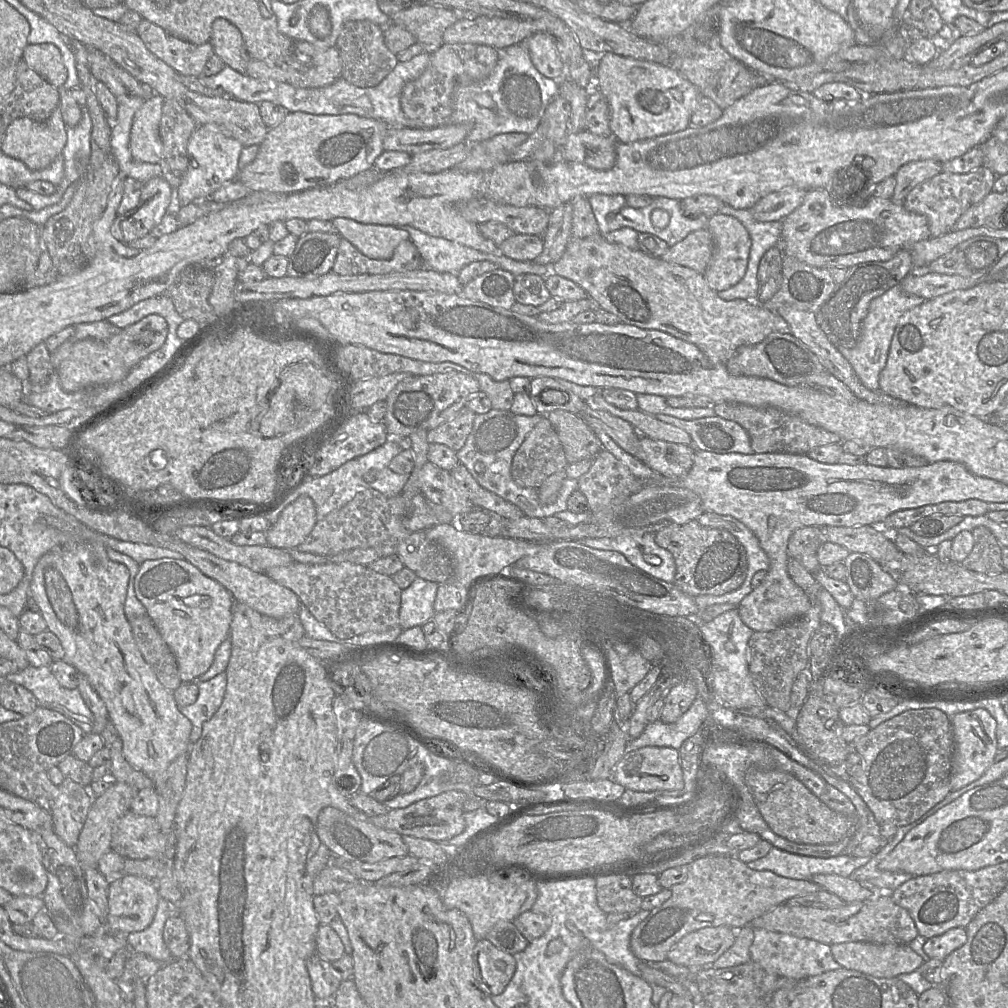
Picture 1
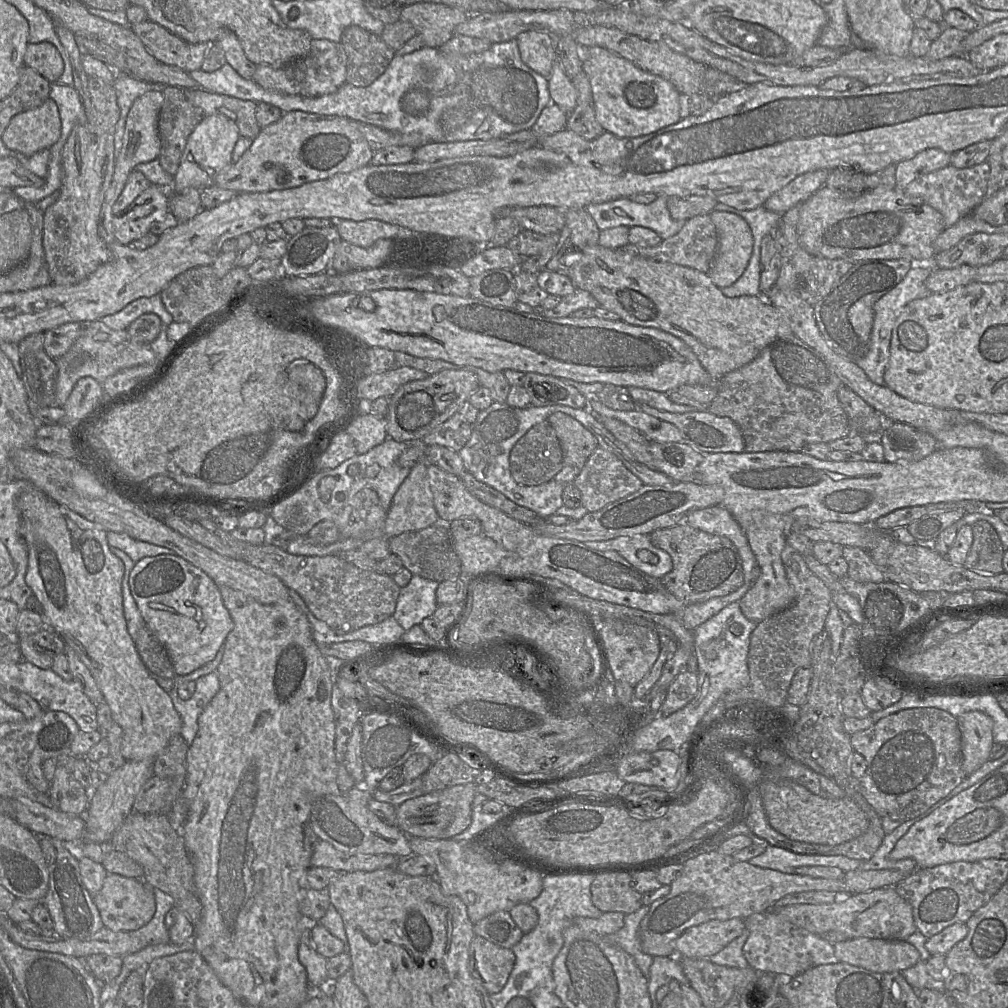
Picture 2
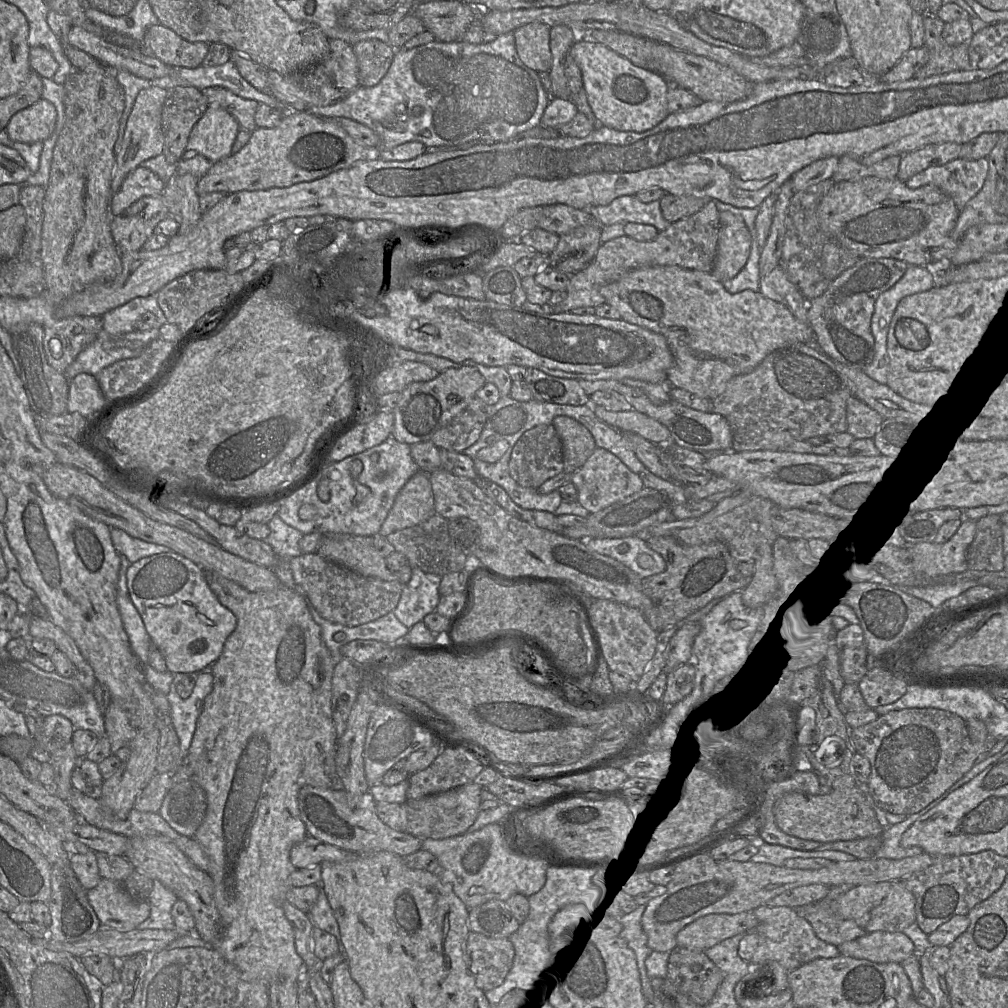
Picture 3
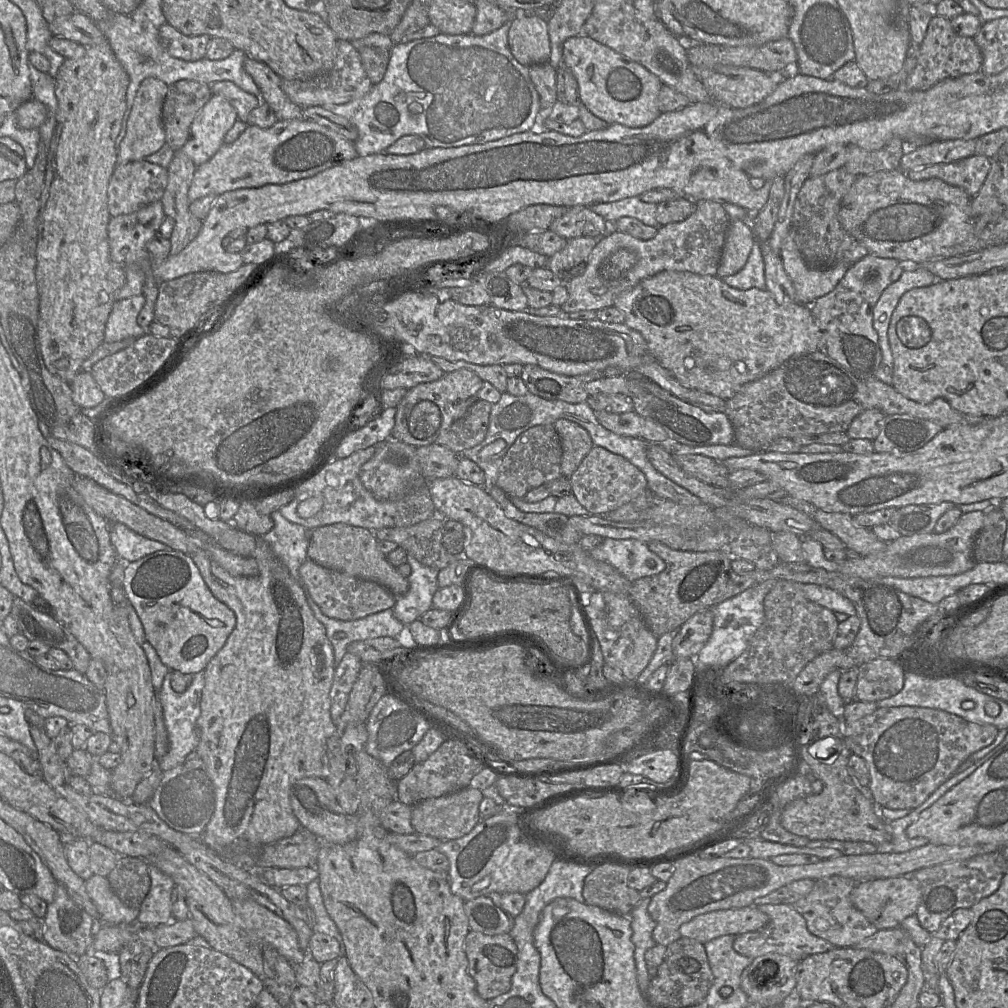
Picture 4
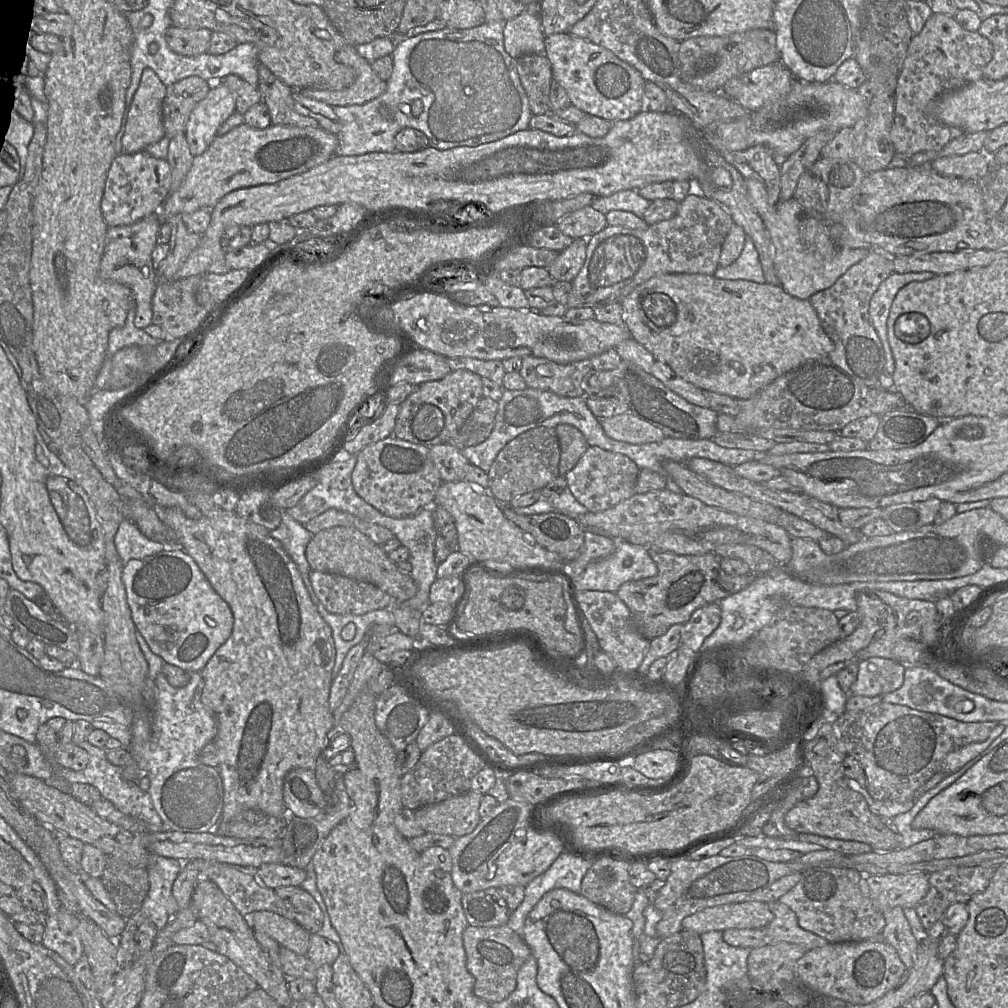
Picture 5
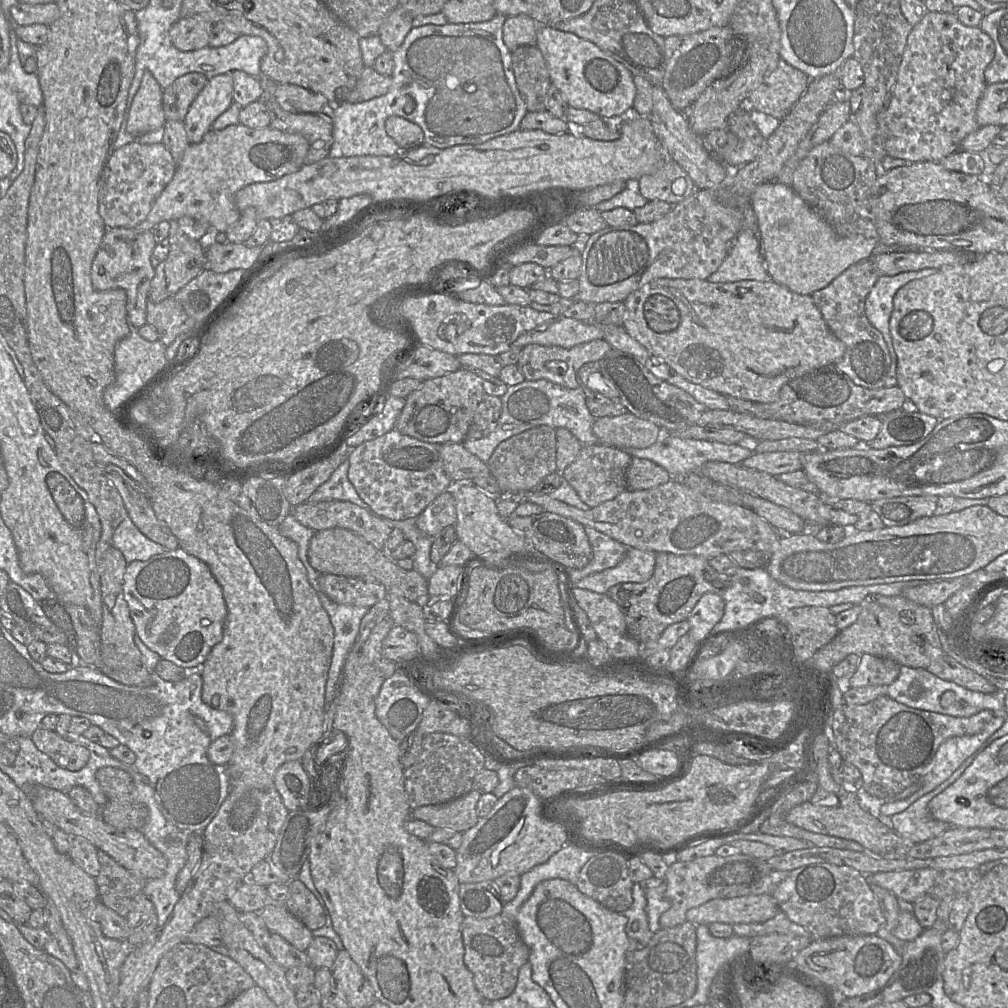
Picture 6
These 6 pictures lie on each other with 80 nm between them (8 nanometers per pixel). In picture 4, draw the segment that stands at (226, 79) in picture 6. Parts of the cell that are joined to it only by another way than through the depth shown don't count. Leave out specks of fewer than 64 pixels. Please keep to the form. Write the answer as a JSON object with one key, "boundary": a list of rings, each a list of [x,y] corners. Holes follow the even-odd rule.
{"boundary":[[[212,95],[193,119],[189,130],[189,138],[181,150],[196,167],[202,165],[219,150],[224,143],[226,133],[232,128],[236,120],[236,111],[230,103],[222,96]]]}

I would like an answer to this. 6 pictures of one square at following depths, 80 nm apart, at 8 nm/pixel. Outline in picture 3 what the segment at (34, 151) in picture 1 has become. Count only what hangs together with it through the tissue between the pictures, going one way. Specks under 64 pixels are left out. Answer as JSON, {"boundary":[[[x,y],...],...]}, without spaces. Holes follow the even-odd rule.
{"boundary":[[[40,99],[31,106],[18,111],[6,126],[8,137],[15,142],[43,142],[55,130],[57,110],[55,106]]]}

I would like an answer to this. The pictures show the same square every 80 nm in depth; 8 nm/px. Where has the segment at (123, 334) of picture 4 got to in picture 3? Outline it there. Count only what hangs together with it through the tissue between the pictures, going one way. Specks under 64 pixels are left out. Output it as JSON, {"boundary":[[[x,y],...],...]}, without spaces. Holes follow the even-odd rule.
{"boundary":[[[157,293],[146,297],[135,297],[108,312],[103,317],[103,329],[111,334],[128,333],[136,329],[136,322],[145,312],[156,315],[155,326],[160,328],[167,319],[160,308]]]}

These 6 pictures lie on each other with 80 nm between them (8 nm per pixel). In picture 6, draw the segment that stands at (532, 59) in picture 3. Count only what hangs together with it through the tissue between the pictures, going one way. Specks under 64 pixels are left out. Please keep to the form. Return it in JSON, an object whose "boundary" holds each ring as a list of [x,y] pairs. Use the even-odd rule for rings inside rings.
{"boundary":[[[527,15],[507,17],[503,25],[503,40],[512,52],[518,47],[535,46],[539,24]]]}

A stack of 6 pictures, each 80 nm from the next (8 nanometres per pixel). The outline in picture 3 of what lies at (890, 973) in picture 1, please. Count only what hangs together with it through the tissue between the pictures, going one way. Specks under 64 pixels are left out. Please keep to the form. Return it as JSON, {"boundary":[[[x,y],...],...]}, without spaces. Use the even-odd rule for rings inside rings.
{"boundary":[[[903,932],[866,933],[838,946],[839,954],[874,963],[901,964],[915,952],[912,941]]]}

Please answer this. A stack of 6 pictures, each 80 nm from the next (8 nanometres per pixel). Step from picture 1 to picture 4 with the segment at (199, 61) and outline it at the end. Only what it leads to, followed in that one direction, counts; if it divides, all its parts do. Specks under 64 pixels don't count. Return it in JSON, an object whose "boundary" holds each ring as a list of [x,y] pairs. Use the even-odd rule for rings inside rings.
{"boundary":[[[166,22],[159,28],[159,39],[174,58],[197,61],[206,55],[211,37],[207,34],[186,36]]]}

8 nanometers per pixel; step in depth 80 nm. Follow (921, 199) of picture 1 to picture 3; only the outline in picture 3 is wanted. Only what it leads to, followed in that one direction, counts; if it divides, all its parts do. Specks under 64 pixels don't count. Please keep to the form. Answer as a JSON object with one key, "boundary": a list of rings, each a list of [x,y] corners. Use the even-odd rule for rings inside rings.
{"boundary":[[[956,158],[941,166],[931,166],[905,183],[911,189],[933,185],[948,195],[961,211],[983,187],[989,170],[987,158]]]}

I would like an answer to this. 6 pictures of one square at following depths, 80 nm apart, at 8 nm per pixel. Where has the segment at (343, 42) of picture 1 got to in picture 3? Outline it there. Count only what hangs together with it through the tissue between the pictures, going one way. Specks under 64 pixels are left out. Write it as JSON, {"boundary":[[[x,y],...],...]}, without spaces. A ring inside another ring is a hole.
{"boundary":[[[377,39],[363,40],[353,45],[358,60],[360,86],[377,85],[387,73],[396,49]]]}

